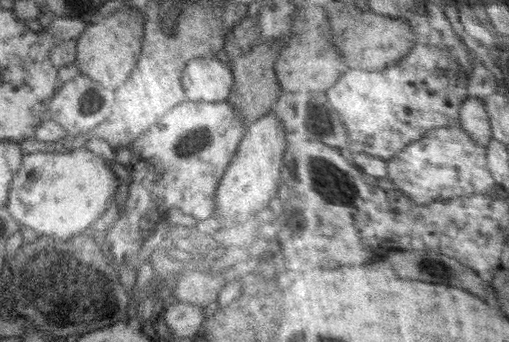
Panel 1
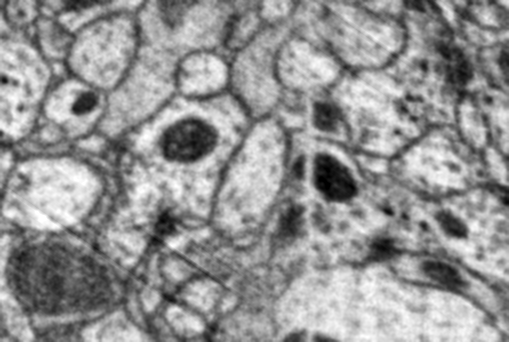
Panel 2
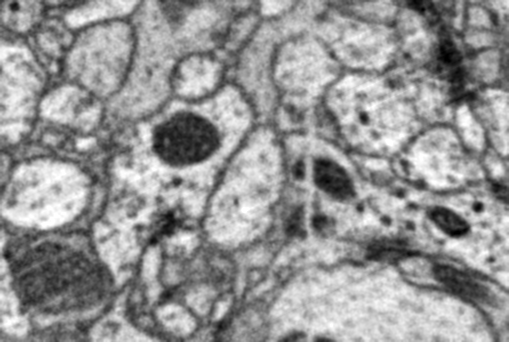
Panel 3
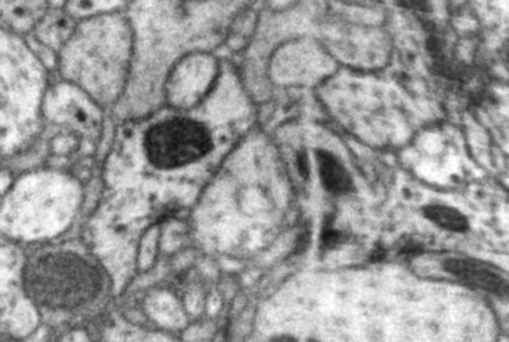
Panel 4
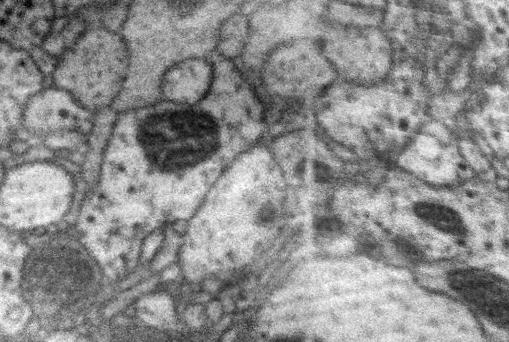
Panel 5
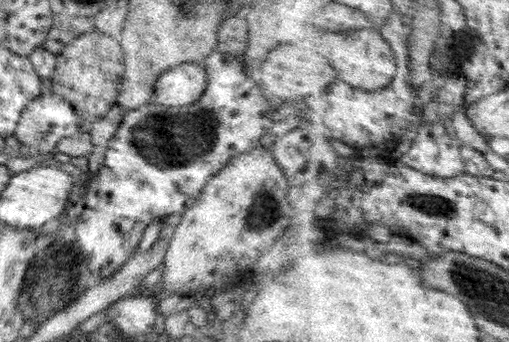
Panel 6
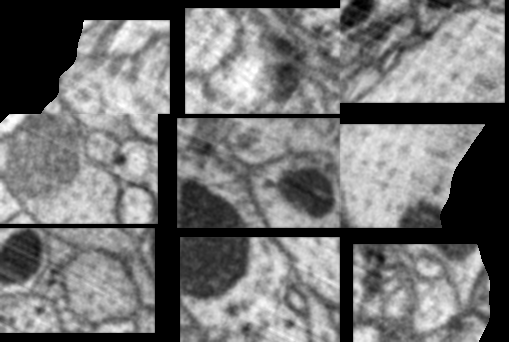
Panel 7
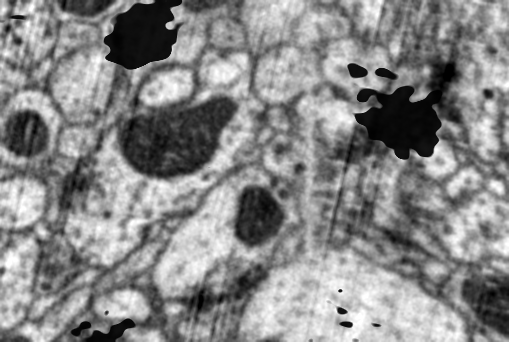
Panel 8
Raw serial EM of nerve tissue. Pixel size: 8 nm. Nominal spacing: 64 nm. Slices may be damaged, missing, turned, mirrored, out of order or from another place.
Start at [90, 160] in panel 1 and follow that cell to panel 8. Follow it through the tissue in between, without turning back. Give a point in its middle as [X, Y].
[17, 204]

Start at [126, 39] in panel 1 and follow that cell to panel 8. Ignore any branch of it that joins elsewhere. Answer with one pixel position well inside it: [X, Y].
[83, 85]

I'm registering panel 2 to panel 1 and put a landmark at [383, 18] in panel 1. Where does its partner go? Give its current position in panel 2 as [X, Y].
[380, 12]

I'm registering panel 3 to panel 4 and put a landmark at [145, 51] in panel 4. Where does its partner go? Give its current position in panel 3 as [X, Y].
[143, 57]

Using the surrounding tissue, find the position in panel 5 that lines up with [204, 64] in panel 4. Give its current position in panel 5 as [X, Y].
[202, 67]

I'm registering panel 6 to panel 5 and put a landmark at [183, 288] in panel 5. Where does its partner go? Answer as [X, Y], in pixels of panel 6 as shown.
[171, 291]

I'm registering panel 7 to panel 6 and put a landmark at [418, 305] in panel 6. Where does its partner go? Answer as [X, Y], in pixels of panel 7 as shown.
[438, 52]

